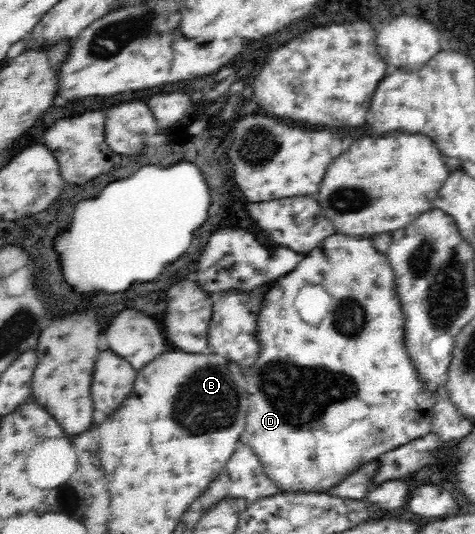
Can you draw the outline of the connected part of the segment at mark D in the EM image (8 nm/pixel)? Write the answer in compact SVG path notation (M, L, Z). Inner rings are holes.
M346 233L327 237L321 247L309 252L305 257L306 259L302 259L292 273L288 273L286 277L280 277L278 281L274 281L269 286L270 293L266 293L258 321L258 335L260 335L262 342L262 353L254 365L256 369L252 369L252 375L246 377L248 379L247 388L250 389L250 413L247 413L243 440L252 448L254 456L258 458L258 462L262 466L265 477L278 491L326 491L326 489L334 489L336 485L348 479L352 473L356 473L364 465L376 461L388 451L402 447L413 439L426 435L430 431L436 415L434 405L436 405L437 398L434 393L430 392L426 382L422 380L417 366L410 358L409 346L406 345L405 312L402 310L402 302L398 296L396 272L390 264L389 257L376 249L371 237L346 235ZM314 284L316 287L320 285L331 297L327 307L328 313L318 323L310 323L310 307L308 309L304 307L306 299L308 299L306 295L310 293L310 291L304 291L304 287L308 289L308 287L314 287ZM300 449L308 449L310 451L308 457Z

